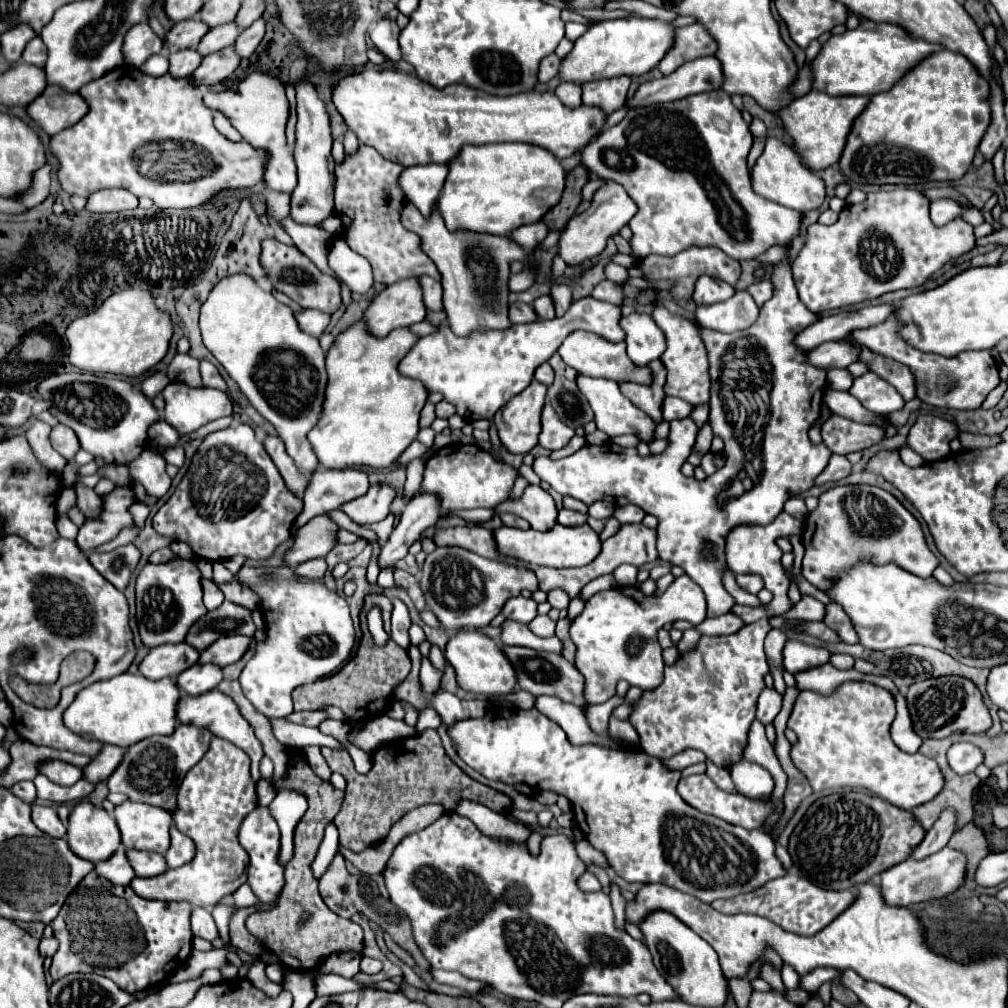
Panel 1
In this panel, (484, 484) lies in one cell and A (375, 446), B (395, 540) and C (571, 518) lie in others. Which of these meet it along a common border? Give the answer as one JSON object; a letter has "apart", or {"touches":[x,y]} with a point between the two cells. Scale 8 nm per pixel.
{"A":"apart","B":{"touches":[439,497]},"C":"apart"}

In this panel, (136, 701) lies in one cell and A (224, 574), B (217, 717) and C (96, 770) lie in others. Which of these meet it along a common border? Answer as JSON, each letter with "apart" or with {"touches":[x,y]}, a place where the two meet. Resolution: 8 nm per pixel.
{"A":"apart","B":{"touches":[176,708]},"C":{"touches":[114,746]}}

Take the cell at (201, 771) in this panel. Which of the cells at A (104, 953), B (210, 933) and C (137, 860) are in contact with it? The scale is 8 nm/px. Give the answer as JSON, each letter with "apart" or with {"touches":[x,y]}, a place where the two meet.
{"A":{"touches":[159,900]},"B":{"touches":[201,906]},"C":{"touches":[151,876]}}

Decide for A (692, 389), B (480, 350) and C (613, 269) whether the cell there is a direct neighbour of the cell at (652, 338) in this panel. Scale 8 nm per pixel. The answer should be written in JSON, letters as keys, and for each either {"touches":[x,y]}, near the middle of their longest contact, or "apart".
{"A":{"touches":[662,332]},"B":{"touches":[621,328]},"C":"apart"}

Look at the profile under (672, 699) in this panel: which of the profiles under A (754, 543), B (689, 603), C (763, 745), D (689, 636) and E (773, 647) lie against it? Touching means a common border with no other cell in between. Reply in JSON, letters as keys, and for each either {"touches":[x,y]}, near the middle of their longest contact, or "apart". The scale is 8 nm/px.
{"A":{"touches":[756,621]},"B":{"touches":[660,683]},"C":{"touches":[746,739]},"D":{"touches":[694,647]},"E":{"touches":[765,651]}}

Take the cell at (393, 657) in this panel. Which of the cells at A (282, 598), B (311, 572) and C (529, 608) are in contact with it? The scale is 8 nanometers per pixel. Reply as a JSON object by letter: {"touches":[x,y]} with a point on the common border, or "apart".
{"A":{"touches":[302,685]},"B":"apart","C":"apart"}

